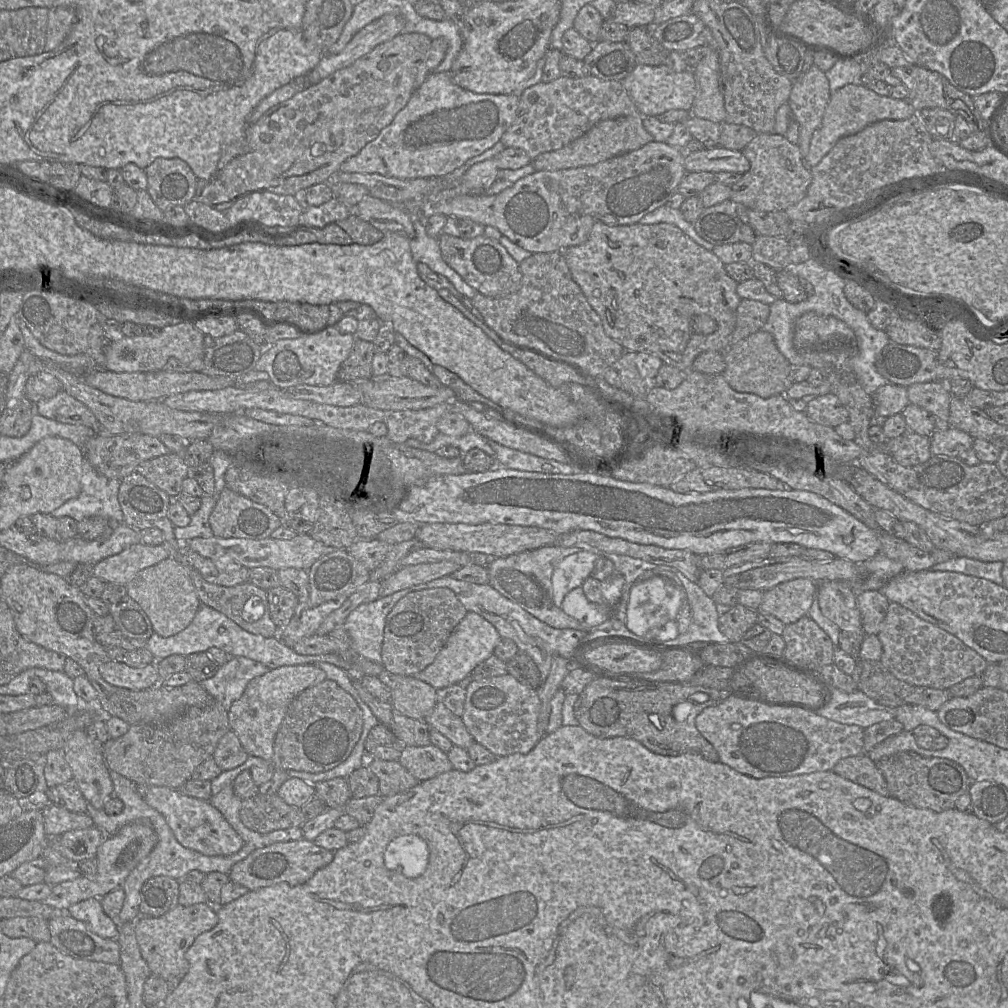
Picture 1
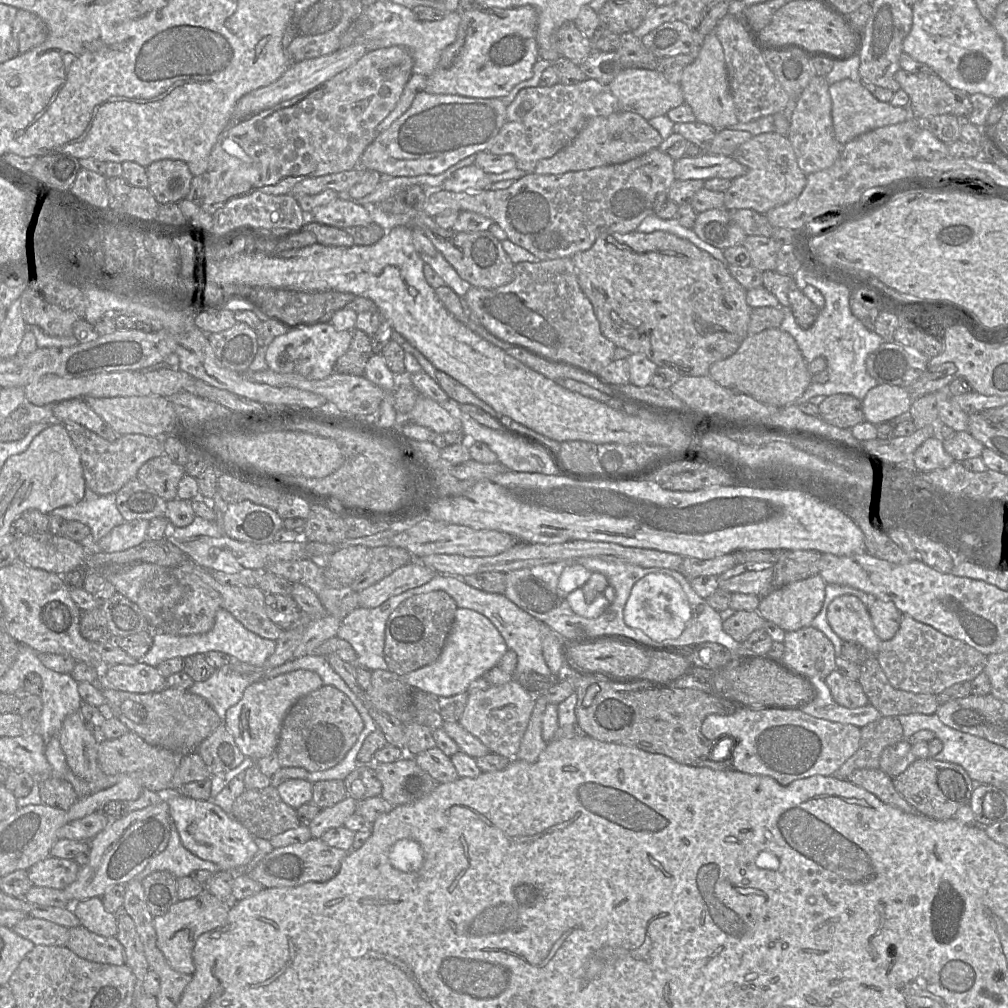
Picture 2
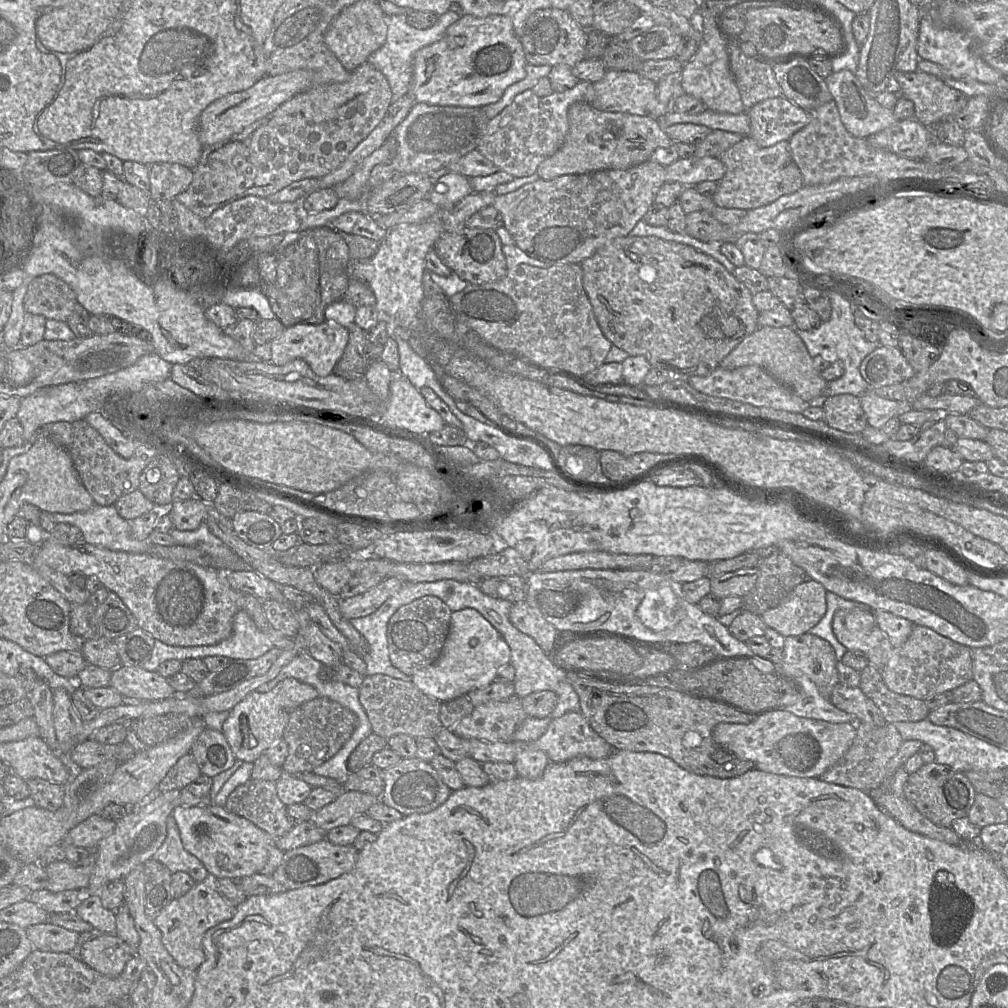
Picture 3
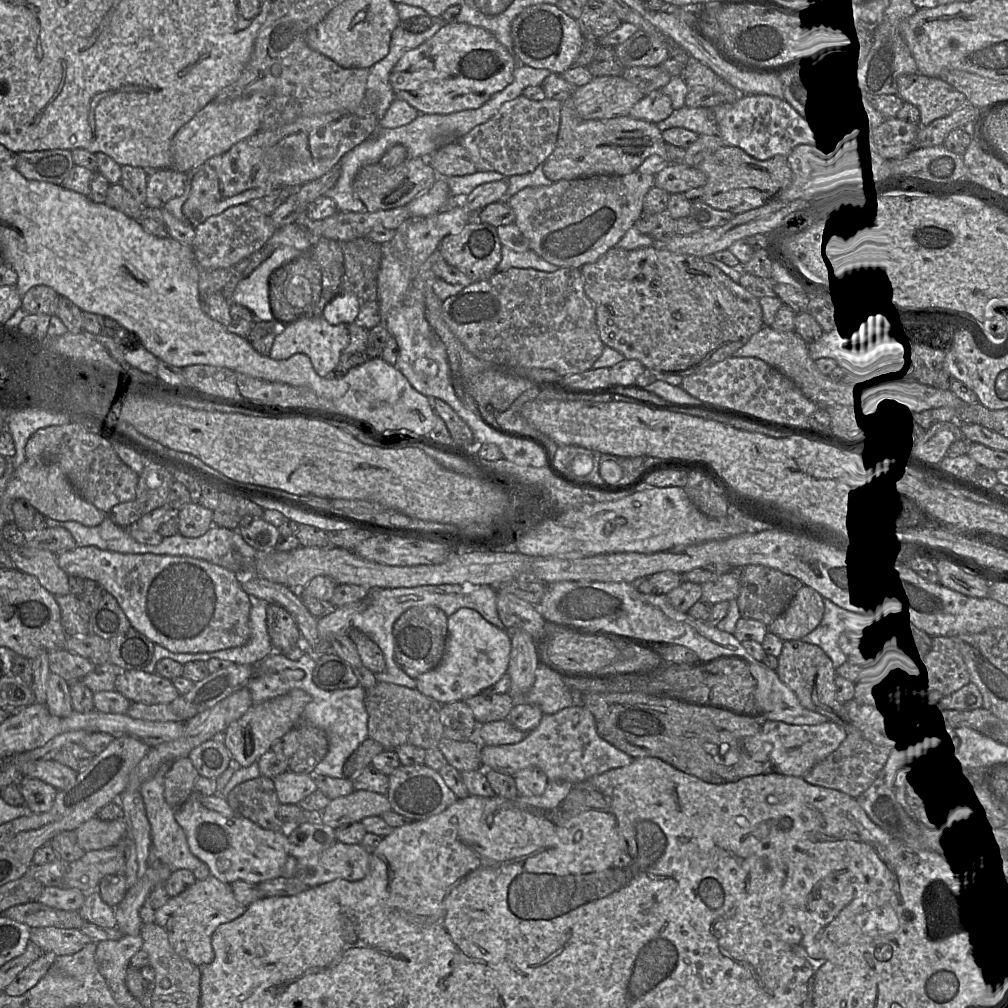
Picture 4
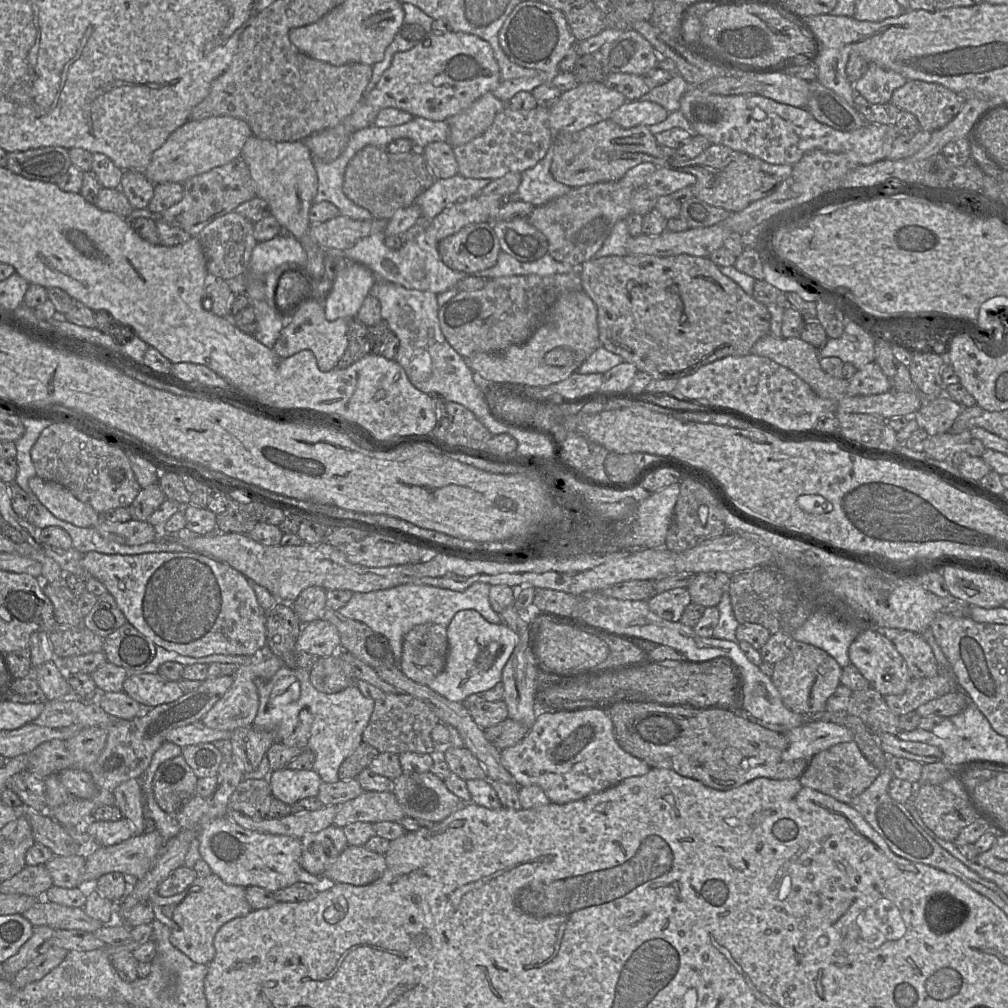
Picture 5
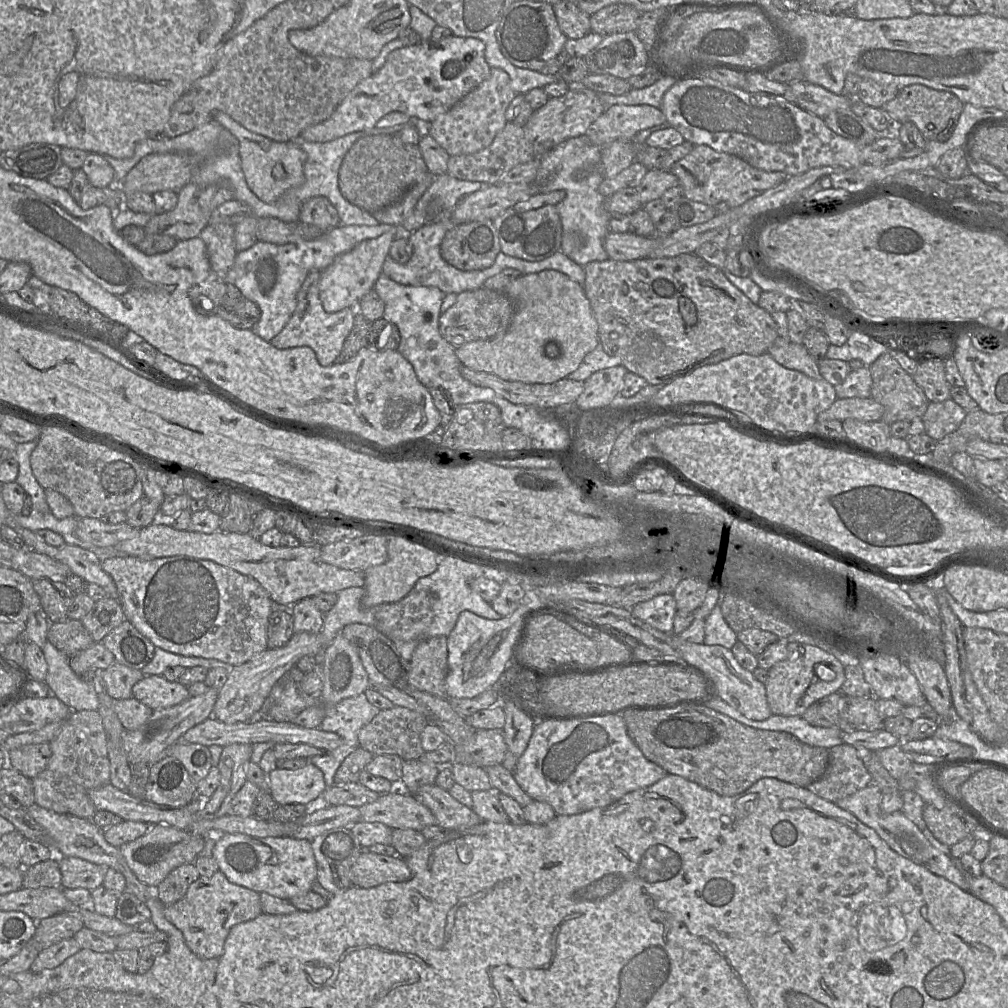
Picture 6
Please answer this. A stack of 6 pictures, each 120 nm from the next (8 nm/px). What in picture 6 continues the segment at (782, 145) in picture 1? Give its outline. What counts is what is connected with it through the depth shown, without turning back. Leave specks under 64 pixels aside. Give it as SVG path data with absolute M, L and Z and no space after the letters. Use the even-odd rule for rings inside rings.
M695 145L685 157L675 162L670 172L678 177L684 196L715 208L734 208L762 192L777 186L788 175L781 171L765 171L751 166L743 159L717 152L708 145Z

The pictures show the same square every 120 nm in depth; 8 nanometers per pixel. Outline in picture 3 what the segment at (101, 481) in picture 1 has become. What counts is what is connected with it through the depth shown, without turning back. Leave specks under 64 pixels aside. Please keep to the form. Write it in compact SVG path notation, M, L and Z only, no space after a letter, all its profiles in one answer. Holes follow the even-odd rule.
M94 503L87 511L71 514L54 513L58 523L68 523L78 527L84 541L112 551L149 553L150 541L137 540L128 520L122 518L114 504L101 506Z

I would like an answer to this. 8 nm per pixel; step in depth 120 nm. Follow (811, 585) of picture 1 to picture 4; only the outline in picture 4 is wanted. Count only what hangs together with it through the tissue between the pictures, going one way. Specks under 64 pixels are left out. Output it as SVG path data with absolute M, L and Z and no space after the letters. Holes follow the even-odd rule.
M803 585L786 610L769 626L783 641L801 640L821 623L824 598L813 588Z

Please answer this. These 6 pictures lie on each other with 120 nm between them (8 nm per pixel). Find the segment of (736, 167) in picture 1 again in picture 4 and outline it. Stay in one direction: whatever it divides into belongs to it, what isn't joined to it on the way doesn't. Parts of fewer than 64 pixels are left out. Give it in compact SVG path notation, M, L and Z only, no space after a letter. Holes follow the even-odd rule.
M671 163L655 175L655 185L669 194L685 193L691 188L705 186L706 175L696 166Z

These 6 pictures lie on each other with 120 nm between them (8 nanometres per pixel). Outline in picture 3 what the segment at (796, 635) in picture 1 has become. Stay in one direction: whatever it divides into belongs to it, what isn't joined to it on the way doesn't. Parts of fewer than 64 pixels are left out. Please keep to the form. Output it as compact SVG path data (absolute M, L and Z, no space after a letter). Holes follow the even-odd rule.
M811 633L789 636L784 640L783 659L778 667L784 680L808 677L826 698L839 683L837 660L831 644Z

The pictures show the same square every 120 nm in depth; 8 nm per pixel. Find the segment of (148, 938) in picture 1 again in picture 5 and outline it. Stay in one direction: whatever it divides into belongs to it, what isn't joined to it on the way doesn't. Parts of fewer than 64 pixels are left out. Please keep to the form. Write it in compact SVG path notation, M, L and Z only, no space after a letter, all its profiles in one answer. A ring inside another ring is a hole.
M212 873L205 878L197 877L183 892L163 897L158 892L150 894L155 919L170 930L174 947L193 962L208 965L215 956L214 938L218 930L230 920L244 917L253 909L246 899L246 888L225 883Z

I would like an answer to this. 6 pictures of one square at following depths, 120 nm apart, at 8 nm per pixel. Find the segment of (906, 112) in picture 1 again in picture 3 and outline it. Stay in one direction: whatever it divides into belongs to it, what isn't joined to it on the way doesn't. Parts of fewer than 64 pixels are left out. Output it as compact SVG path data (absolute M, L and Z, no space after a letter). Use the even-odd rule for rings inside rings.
M843 69L839 72L832 72L825 81L836 103L841 121L852 136L867 138L872 134L890 127L898 121L893 110L880 105L871 94L863 88L855 74L851 71Z

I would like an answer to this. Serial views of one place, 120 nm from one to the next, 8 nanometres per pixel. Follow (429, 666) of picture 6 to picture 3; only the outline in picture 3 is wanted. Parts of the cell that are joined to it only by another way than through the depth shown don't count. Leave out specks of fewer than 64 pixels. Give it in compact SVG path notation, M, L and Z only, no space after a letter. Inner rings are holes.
M424 596L400 607L390 618L387 628L389 658L394 667L412 677L415 672L432 665L440 656L451 624L451 609L436 596Z

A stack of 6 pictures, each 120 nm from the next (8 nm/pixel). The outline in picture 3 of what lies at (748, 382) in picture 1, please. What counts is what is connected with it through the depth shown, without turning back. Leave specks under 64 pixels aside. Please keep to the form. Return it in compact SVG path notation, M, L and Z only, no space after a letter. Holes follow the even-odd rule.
M758 327L723 358L719 367L733 370L749 365L762 368L805 402L823 395L828 384L814 368L813 359L794 327Z

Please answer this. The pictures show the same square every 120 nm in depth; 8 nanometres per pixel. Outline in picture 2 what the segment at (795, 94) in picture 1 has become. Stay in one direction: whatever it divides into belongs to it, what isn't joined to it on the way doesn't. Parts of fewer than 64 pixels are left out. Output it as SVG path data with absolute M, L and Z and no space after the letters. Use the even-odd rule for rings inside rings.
M814 76L796 101L788 138L794 149L798 166L808 176L831 167L839 158L843 145L834 137L832 99L825 76Z

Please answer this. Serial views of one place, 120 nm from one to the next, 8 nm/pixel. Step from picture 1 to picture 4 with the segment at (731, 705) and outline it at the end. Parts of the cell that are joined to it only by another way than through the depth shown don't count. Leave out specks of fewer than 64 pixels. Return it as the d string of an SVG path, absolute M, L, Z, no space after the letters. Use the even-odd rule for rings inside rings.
M762 719L760 732L744 738L743 748L754 760L772 763L776 773L802 778L815 765L834 752L846 737L847 731L832 721L817 725L792 725L781 721Z

